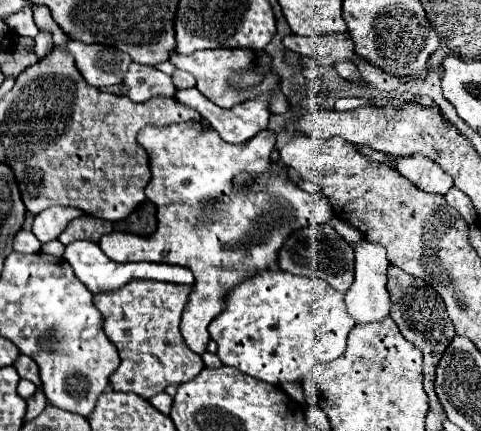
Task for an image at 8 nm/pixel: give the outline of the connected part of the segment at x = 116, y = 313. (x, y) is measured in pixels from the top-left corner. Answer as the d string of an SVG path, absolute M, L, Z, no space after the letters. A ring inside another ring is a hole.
M129 281L115 293L99 293L93 297L95 307L103 315L103 331L109 341L113 341L121 357L119 369L109 379L115 391L129 391L151 399L171 383L191 381L205 367L201 357L185 345L179 331L179 321L191 289L193 285Z

